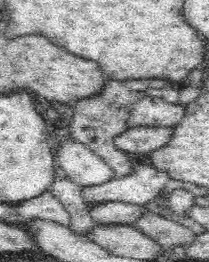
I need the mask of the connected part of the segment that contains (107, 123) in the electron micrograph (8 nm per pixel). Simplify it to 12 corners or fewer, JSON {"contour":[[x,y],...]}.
{"contour":[[106,77],[71,108],[71,140],[125,177],[132,156],[115,146],[148,82]]}

